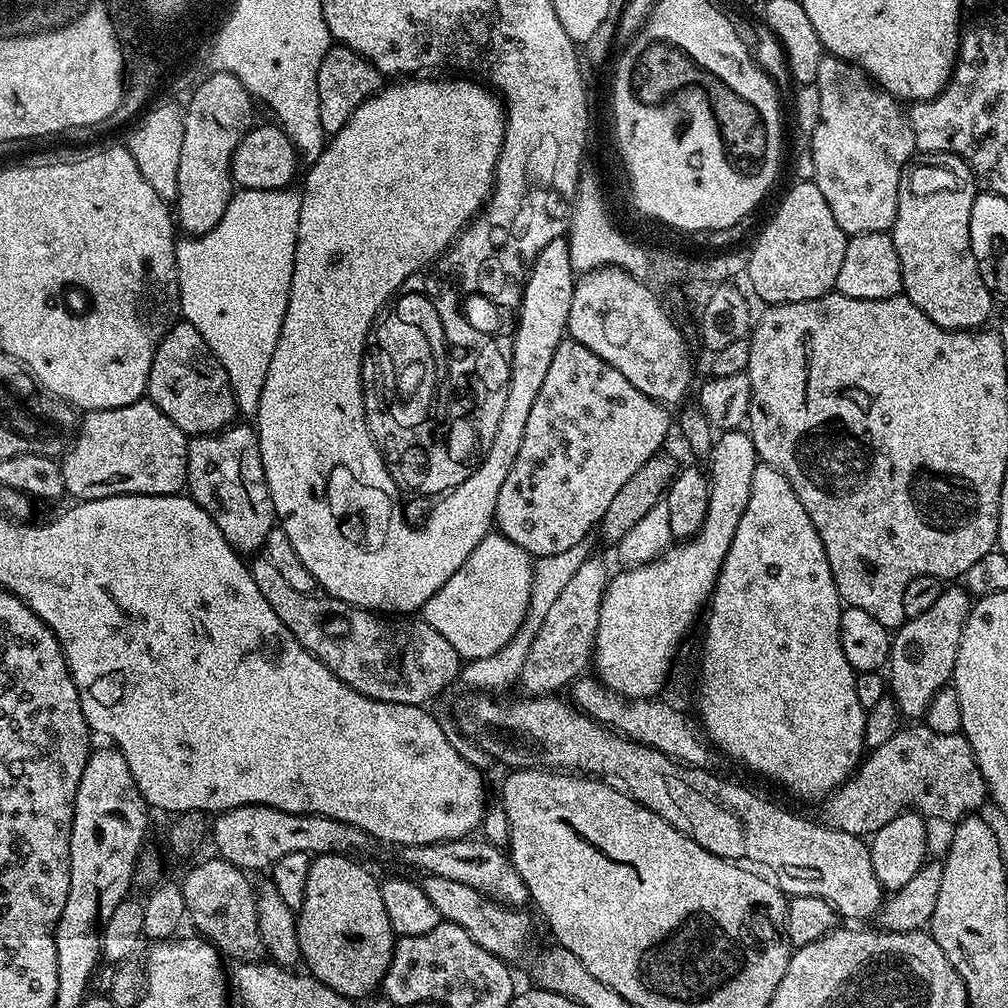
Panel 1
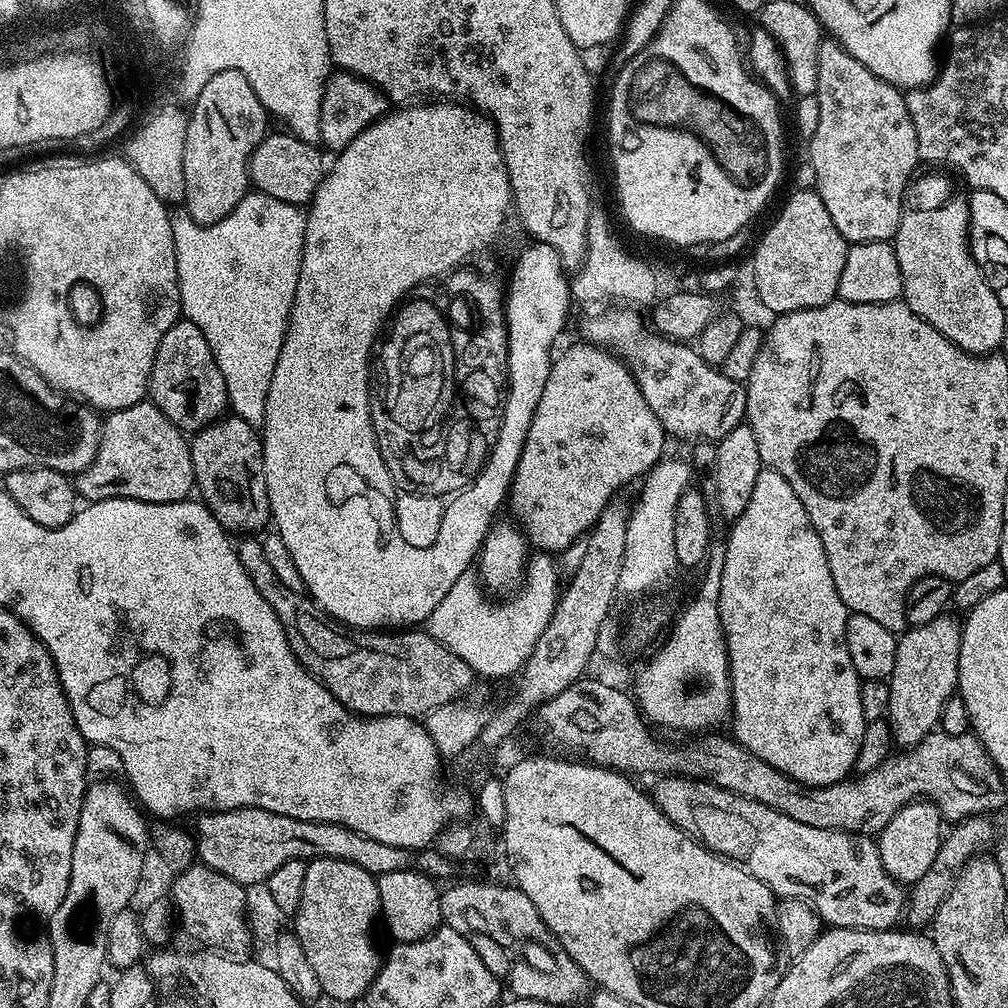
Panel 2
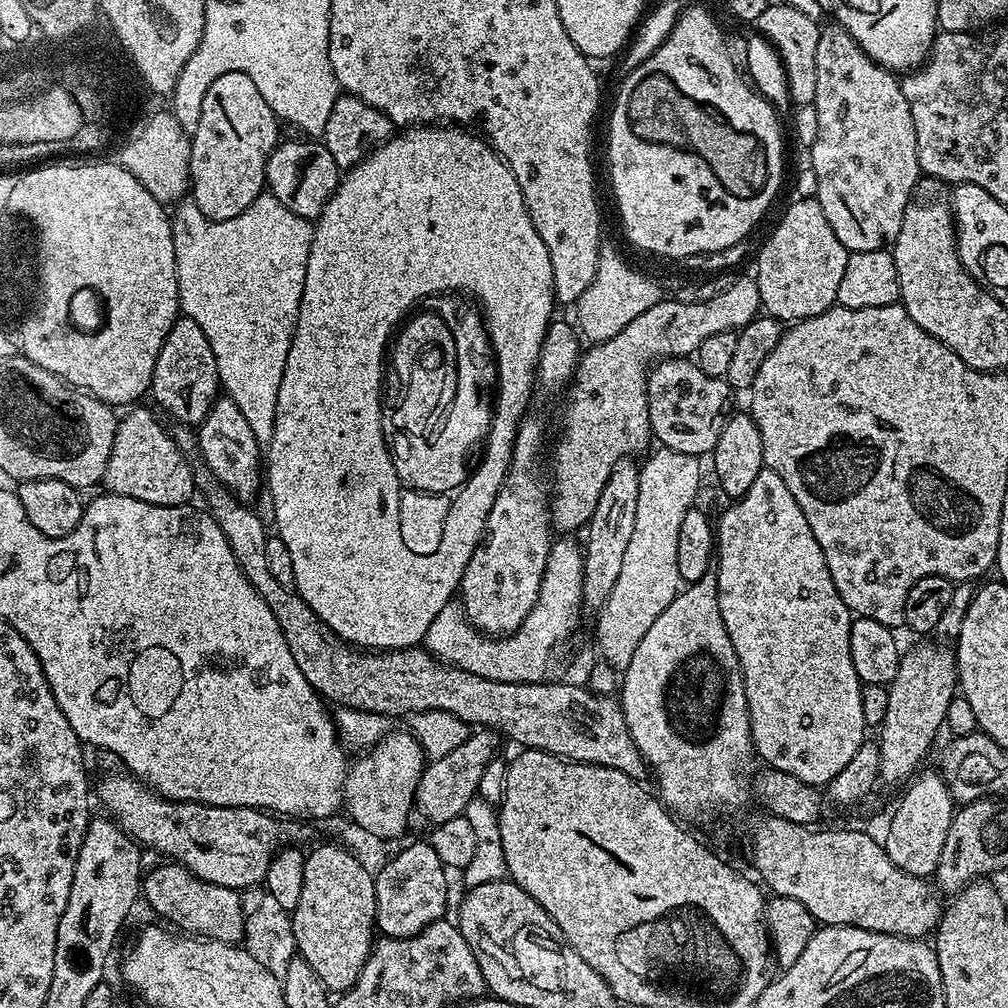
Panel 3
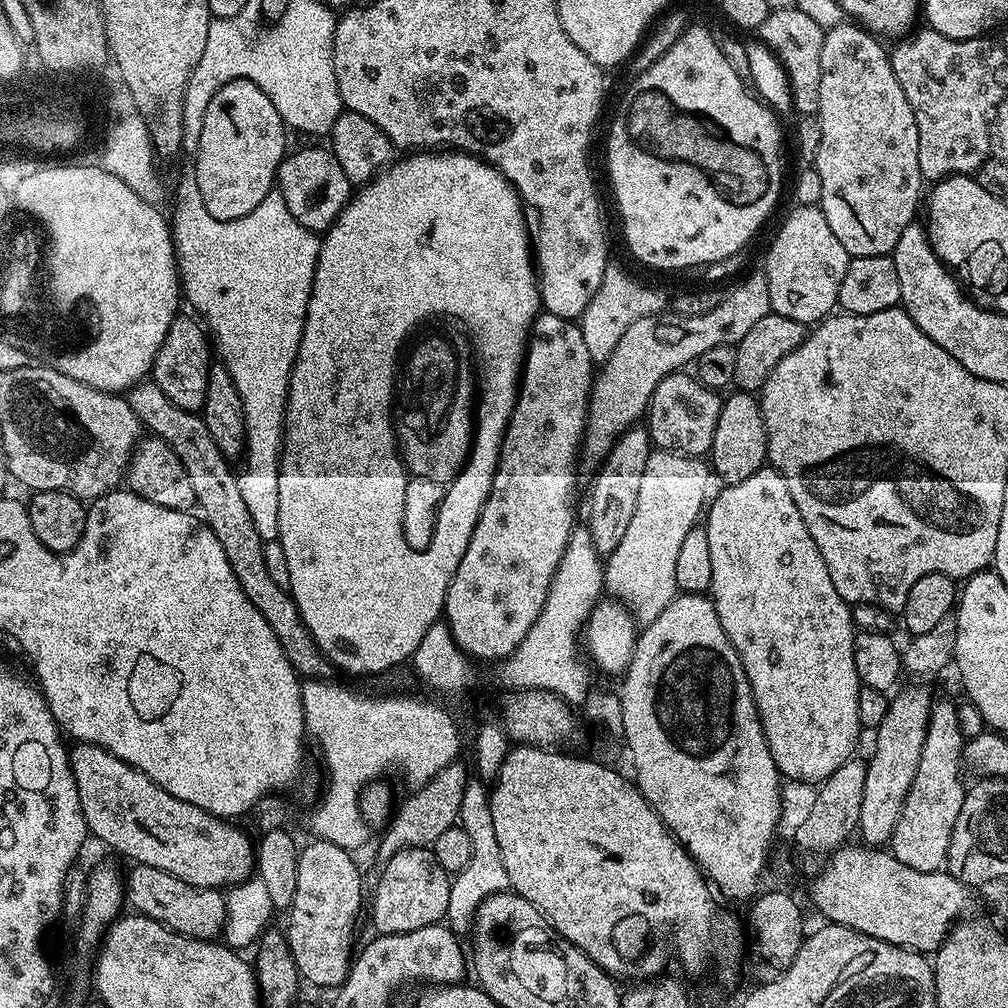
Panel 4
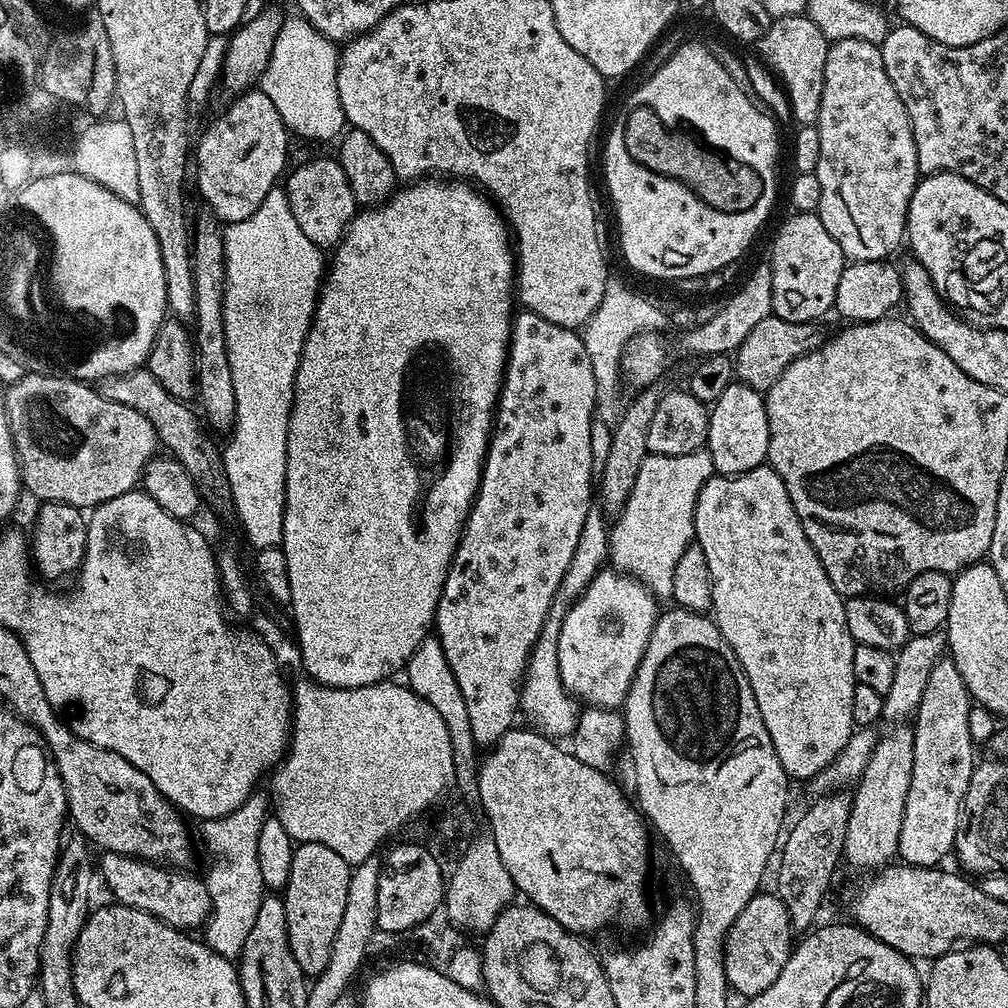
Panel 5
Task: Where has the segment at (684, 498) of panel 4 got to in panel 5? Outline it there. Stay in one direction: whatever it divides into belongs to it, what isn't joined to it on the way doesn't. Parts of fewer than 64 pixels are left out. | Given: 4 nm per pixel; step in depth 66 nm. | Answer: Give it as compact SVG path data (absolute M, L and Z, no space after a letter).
M707 450L681 456L649 454L634 478L634 490L615 517L608 533L608 560L618 572L632 576L648 587L657 598L671 597L674 566L688 545L693 543L696 527L694 514L702 486L714 475L712 459Z

